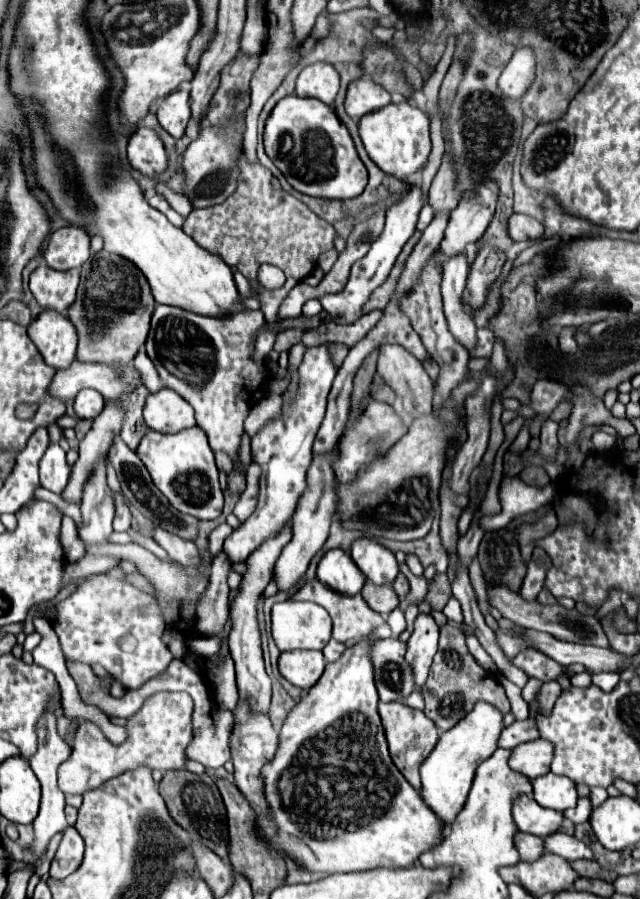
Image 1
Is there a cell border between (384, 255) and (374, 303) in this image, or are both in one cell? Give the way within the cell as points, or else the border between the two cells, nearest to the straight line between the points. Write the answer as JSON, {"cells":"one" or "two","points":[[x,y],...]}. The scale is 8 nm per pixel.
{"cells":"two","points":[[363,315],[362,308],[364,304],[372,295],[372,292],[375,292],[376,288],[379,288],[384,283],[384,280],[388,279],[403,248]]}

